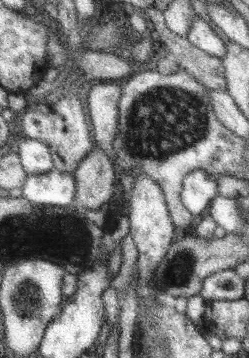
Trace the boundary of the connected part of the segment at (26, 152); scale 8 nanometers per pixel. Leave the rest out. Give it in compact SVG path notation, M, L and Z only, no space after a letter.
M22 137L16 146L18 146L17 153L21 165L29 175L49 173L50 170L56 168L52 151L49 146L46 146L46 143L40 142L38 139Z

